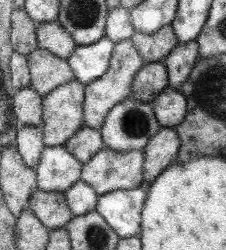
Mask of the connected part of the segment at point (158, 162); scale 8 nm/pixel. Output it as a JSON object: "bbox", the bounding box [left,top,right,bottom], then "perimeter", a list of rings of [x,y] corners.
{"bbox":[144,127,182,183],"perimeter":[[[163,127],[145,147],[144,181],[153,183],[169,166],[177,162],[182,142],[173,128]]]}

